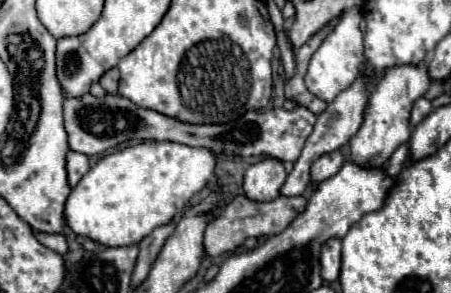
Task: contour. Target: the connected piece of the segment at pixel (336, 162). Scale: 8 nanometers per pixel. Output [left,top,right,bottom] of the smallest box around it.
[312,151,344,183]

